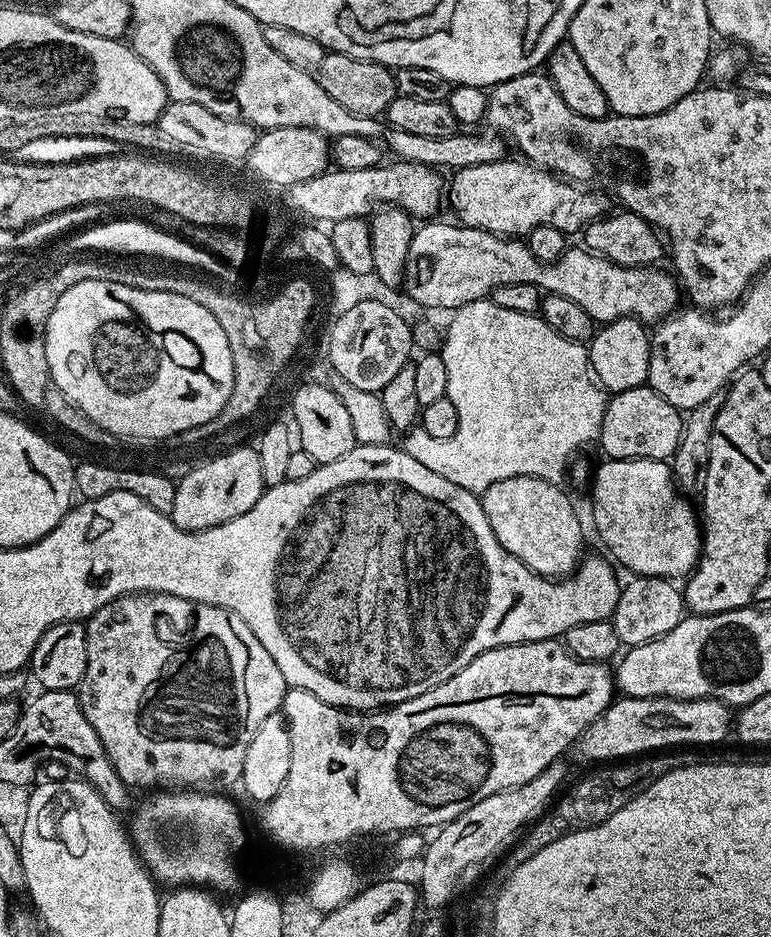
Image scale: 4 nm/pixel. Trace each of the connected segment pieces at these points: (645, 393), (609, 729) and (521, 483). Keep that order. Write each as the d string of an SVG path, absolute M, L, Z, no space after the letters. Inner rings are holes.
M647 386L615 393L606 406L598 448L609 460L662 460L675 454L683 434L681 409L670 406L653 388Z
M621 695L613 699L608 709L597 718L578 741L578 749L588 760L596 762L620 762L625 758L639 758L645 754L656 754L661 750L672 750L677 746L715 746L727 741L730 736L730 725L734 716L729 705L720 700L679 700L655 696L654 698L634 698Z
M519 476L518 478L502 478L502 482L494 482L494 486L485 488L482 493L484 513L502 546L514 558L534 570L539 576L563 578L571 576L582 559L584 548L584 528L580 525L580 516L572 505L565 489L558 484L551 484L542 478Z

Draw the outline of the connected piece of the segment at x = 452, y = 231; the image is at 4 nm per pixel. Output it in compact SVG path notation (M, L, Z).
M424 222L412 233L412 241L404 267L404 282L402 292L405 292L416 304L424 308L448 308L455 310L466 306L475 300L483 300L491 297L492 292L498 286L510 282L526 282L545 293L553 292L562 294L562 298L570 298L578 302L586 314L594 322L607 322L620 319L623 316L633 316L652 326L672 315L677 311L682 300L682 289L671 271L663 272L663 267L649 266L646 268L627 268L621 264L610 262L606 258L596 256L583 246L565 247L564 252L554 262L543 264L528 249L527 243L520 238L505 238L495 236L492 232L478 230L477 228L466 228L459 222L452 224L432 224L436 222Z

